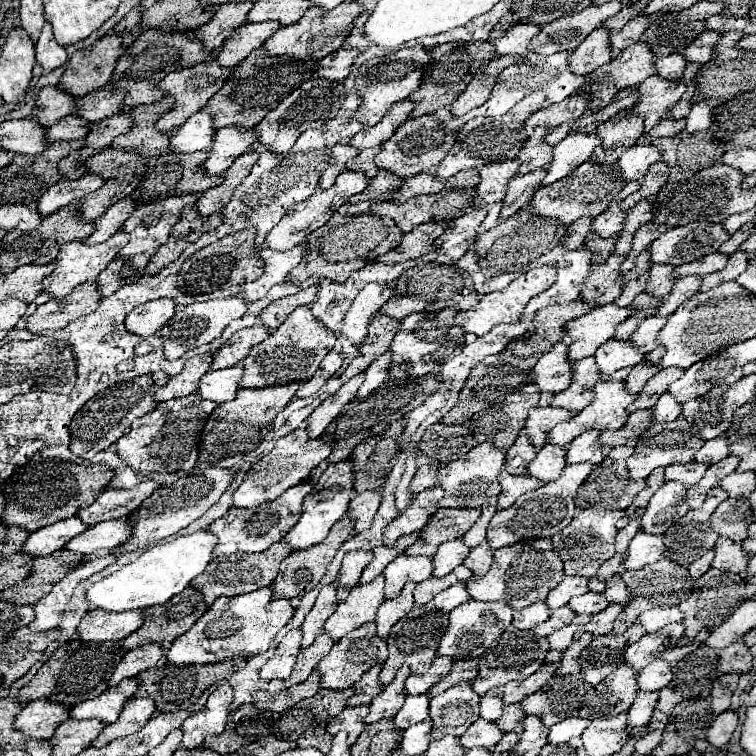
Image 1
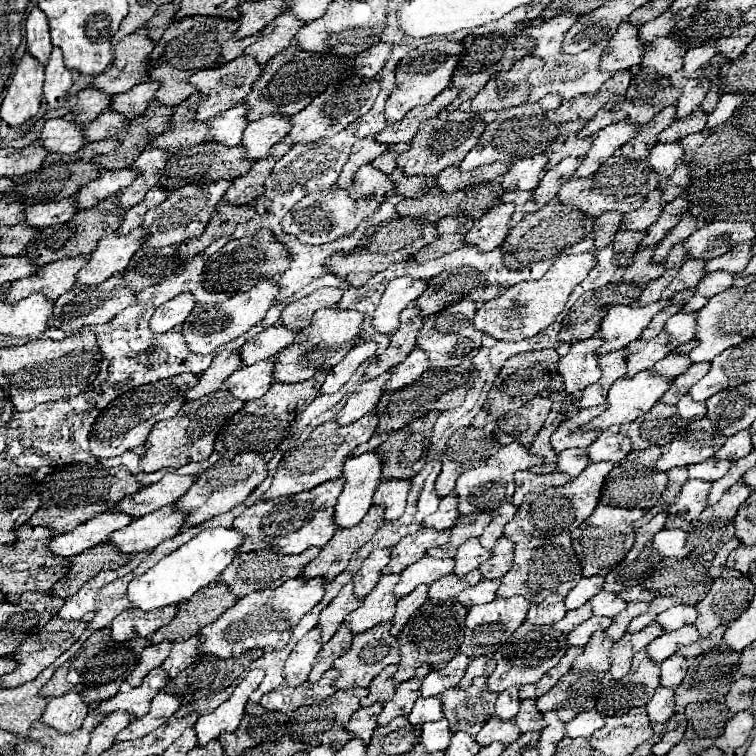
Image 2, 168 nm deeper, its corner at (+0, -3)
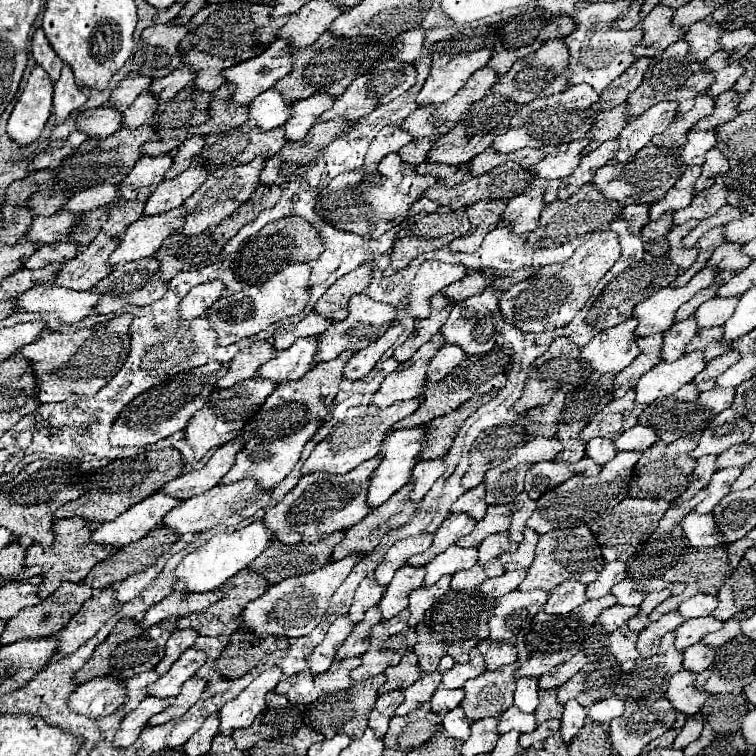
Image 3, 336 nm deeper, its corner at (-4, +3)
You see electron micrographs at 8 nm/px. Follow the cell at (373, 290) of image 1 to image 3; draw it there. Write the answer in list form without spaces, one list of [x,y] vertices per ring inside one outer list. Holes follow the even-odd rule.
[[[425,262],[415,276],[409,290],[409,312],[415,318],[427,318],[431,312],[431,296],[441,292],[445,286],[467,276],[467,266],[445,264],[445,262]]]

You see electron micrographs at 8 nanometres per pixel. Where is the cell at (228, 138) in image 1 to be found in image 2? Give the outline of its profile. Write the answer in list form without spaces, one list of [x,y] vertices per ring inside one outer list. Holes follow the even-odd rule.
[[[265,116],[257,122],[251,122],[249,128],[245,128],[241,146],[245,150],[245,156],[251,160],[259,160],[269,156],[271,146],[277,144],[283,136],[287,136],[291,124],[285,116]]]

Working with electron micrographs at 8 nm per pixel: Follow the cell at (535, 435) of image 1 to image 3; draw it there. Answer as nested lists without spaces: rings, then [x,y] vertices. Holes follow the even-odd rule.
[[[629,390],[623,398],[617,398],[609,406],[605,406],[585,426],[585,430],[579,434],[579,438],[585,442],[591,438],[597,438],[597,436],[617,438],[617,434],[621,434],[637,424],[637,420],[645,408],[647,406],[641,406],[635,402],[635,394],[633,394],[633,390]]]

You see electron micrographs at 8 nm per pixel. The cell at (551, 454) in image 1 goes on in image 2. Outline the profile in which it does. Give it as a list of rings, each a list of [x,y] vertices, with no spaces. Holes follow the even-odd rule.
[[[569,448],[557,454],[557,462],[555,462],[555,472],[561,474],[569,474],[569,476],[579,476],[579,472],[589,464],[589,458],[585,454],[585,450],[581,448]]]

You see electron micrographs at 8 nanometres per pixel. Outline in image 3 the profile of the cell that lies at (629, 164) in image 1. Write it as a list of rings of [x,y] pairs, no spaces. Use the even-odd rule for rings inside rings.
[[[691,130],[687,136],[687,144],[683,146],[681,152],[681,162],[693,166],[693,164],[703,164],[705,162],[705,154],[715,148],[717,144],[717,132],[715,130],[701,130],[695,132]]]

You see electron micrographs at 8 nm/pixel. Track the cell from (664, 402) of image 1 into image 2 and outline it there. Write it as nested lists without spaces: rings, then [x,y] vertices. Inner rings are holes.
[[[689,394],[677,402],[677,416],[683,420],[699,420],[705,416],[705,402],[695,402]]]

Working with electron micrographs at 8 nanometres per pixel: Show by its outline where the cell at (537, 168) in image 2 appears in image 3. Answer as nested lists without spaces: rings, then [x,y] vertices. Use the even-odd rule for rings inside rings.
[[[589,136],[569,142],[569,144],[561,144],[561,148],[557,148],[553,154],[545,156],[537,164],[537,174],[541,174],[541,178],[547,178],[547,180],[565,178],[567,174],[573,174],[573,170],[581,164],[583,150],[589,144],[591,144]]]

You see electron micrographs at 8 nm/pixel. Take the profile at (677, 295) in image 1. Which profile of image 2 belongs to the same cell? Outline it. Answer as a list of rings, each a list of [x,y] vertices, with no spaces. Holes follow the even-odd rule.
[[[711,272],[711,274],[705,274],[699,280],[699,284],[697,284],[695,294],[681,308],[681,312],[697,312],[701,308],[701,304],[705,304],[709,300],[709,296],[715,296],[715,294],[727,290],[731,286],[731,280],[733,280],[733,274],[729,274],[729,272]]]

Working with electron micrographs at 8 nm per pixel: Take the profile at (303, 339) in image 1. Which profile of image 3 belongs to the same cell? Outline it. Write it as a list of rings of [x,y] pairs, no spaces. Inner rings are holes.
[[[355,294],[349,302],[349,316],[341,322],[333,322],[329,326],[329,330],[325,330],[319,338],[319,352],[317,352],[317,362],[327,362],[337,358],[343,350],[361,350],[367,348],[369,344],[373,344],[375,340],[379,340],[387,328],[397,320],[397,306],[385,304],[385,302],[377,302],[373,298],[369,298],[367,294]]]

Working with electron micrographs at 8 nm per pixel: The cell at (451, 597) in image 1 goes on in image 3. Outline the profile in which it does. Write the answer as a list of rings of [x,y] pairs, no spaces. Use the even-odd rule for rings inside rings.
[[[527,570],[505,572],[505,574],[497,576],[497,578],[485,580],[485,582],[479,586],[479,590],[481,590],[485,596],[489,596],[489,598],[505,596],[505,594],[509,594],[509,592],[513,592],[513,590],[519,588],[519,582],[525,578],[525,574],[527,574]]]

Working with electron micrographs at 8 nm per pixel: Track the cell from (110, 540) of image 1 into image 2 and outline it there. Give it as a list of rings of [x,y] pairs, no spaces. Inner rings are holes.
[[[165,506],[157,512],[135,518],[133,524],[129,524],[129,528],[113,532],[113,536],[109,536],[107,542],[119,548],[121,552],[139,554],[153,550],[163,540],[179,534],[181,524],[183,524],[183,514],[177,512],[173,506]]]

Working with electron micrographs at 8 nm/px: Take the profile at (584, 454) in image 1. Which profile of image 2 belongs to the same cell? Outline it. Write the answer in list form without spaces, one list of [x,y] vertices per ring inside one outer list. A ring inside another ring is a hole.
[[[603,430],[599,432],[599,436],[587,446],[587,456],[589,462],[601,462],[601,460],[609,460],[609,462],[619,462],[625,458],[625,454],[631,450],[631,442],[629,438],[615,434],[611,430]]]

